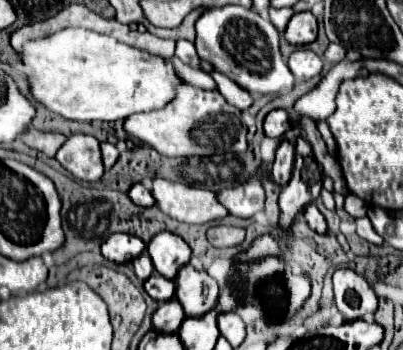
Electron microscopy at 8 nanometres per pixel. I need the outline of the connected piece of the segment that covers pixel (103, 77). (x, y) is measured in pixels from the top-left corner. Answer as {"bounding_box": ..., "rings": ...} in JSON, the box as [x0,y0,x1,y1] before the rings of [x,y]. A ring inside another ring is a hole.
{"bounding_box":[19,27,181,121],"rings":[[[69,27],[43,39],[31,39],[27,45],[23,45],[19,57],[23,65],[29,67],[27,81],[33,101],[41,103],[47,111],[53,111],[71,121],[117,121],[133,113],[161,109],[175,97],[175,85],[181,83],[181,79],[175,75],[171,65],[165,63],[163,57],[155,57],[147,51],[119,43],[109,35],[79,27]]]}

